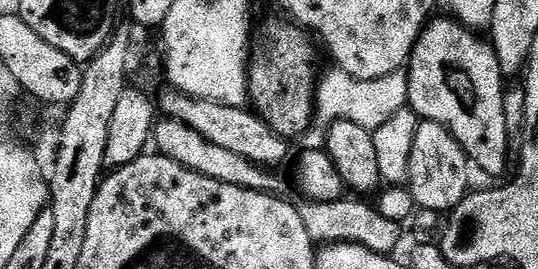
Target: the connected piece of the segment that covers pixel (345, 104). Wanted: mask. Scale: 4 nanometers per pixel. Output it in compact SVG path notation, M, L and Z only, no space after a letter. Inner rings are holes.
M330 68L321 75L316 95L316 118L320 123L351 122L371 132L391 120L400 109L408 106L408 73L405 69L380 76L376 80L360 80L348 76L340 69Z

